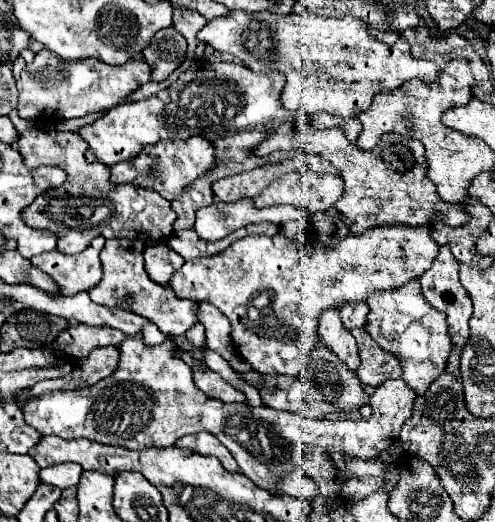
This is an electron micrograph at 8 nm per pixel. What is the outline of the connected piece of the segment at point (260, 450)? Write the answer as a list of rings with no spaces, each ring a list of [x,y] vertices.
[[[127,337],[119,347],[119,367],[113,375],[81,391],[53,391],[31,399],[23,409],[25,423],[35,427],[41,435],[57,435],[61,439],[85,437],[133,451],[173,447],[183,435],[209,431],[231,451],[241,473],[269,493],[275,493],[277,481],[285,473],[301,467],[315,479],[321,495],[339,497],[343,483],[351,475],[343,463],[345,455],[373,459],[389,449],[399,439],[401,425],[411,417],[417,397],[403,379],[381,383],[371,399],[383,403],[373,403],[373,415],[367,421],[305,419],[289,411],[275,411],[267,405],[231,405],[203,395],[193,383],[191,369],[171,355],[171,347],[175,347],[171,337],[163,347],[143,347],[139,339]]]

